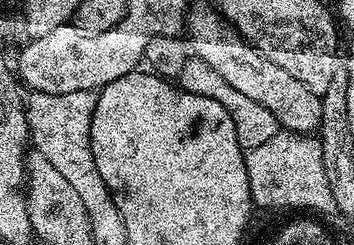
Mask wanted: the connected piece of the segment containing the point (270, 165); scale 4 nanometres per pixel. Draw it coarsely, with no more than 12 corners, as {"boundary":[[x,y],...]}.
{"boundary":[[281,130],[244,161],[261,204],[333,211],[315,135]]}

